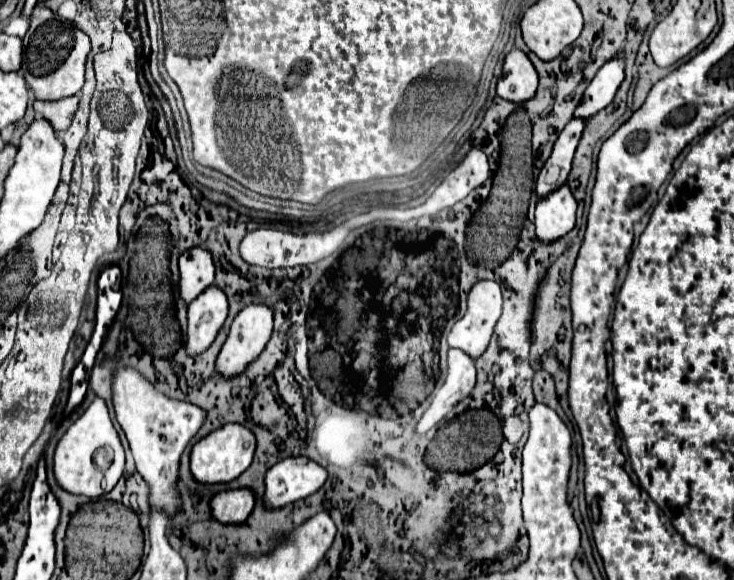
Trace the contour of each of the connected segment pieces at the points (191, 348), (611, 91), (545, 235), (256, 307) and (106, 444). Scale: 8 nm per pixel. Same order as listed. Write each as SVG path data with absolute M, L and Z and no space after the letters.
M217 287L205 289L191 305L189 305L189 325L187 325L187 351L189 355L197 355L205 351L219 329L227 319L227 295Z
M619 51L597 71L597 75L593 77L583 95L581 105L575 109L575 117L589 119L597 111L605 109L613 101L623 79L625 79L625 57L623 51Z
M561 185L549 195L537 201L535 209L535 233L541 241L551 243L565 233L569 233L575 225L577 201L569 189L569 185Z
M265 301L245 305L229 331L229 337L219 353L217 371L233 377L259 357L273 331L273 307Z
M95 397L95 401L85 409L85 413L67 429L67 433L61 437L55 449L53 471L57 483L69 493L93 499L111 491L121 479L123 469L125 469L125 451L119 433L111 423L105 401L101 397Z

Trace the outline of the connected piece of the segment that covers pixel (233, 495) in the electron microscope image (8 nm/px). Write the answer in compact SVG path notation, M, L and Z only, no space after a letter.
M235 489L235 491L221 491L211 499L213 517L221 523L243 523L255 505L255 491L253 489Z

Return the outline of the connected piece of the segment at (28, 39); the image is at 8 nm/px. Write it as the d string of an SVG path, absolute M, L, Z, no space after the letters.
M37 5L31 15L31 25L23 37L27 65L21 71L27 85L35 91L37 99L55 101L77 95L85 83L85 61L91 53L89 37L69 21L59 19L55 11L45 5Z

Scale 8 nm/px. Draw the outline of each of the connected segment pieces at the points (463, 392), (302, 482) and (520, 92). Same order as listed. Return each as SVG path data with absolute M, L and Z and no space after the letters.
M449 349L447 379L445 379L443 387L439 389L439 393L435 395L435 399L431 401L429 409L423 413L421 421L417 423L417 433L427 433L441 419L445 419L461 399L469 397L469 393L475 387L475 377L477 377L475 361L469 359L469 355L465 355L465 351Z
M285 457L265 475L265 505L283 507L313 495L327 479L327 471L309 457Z
M513 47L503 61L503 71L497 81L497 95L513 103L523 103L529 97L533 97L535 91L537 91L535 67L521 49Z

